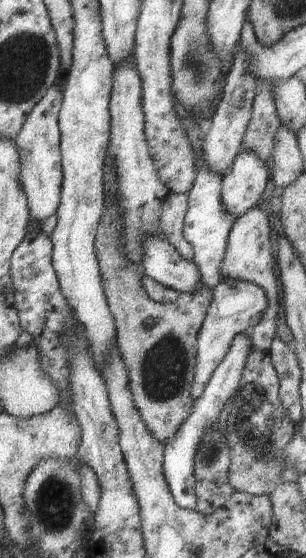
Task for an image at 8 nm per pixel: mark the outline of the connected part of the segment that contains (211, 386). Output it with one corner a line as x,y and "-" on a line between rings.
249,332
238,334
232,342
229,354
223,359
218,369
213,373
204,393
196,398
193,411
178,430
176,437
164,445
164,473
170,484
172,495
177,504
183,508
193,510
198,503
195,478
195,455
198,454
198,446
202,443
206,432
215,427
215,420
219,420
219,414
227,400
232,400
236,392
242,386
243,373
245,372
250,352
253,350
253,342

